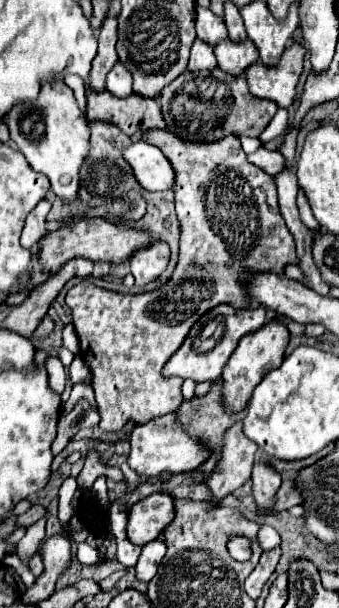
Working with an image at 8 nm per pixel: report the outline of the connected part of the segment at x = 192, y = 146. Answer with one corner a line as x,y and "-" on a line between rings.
152,130
150,134
144,134
142,140
160,148
176,174
176,216
182,228
176,270
164,286
144,294
118,294
102,290
92,282
80,282
66,294
66,304
72,310
72,324
80,340
80,356
92,372
92,388
96,392
96,404
102,416
100,428
106,432
118,432
130,420
134,424
146,424
152,418
176,412
184,400
180,384
166,384
162,368
174,350
182,346
194,322
198,322
202,314
218,304
230,304
232,308
240,310
250,308
250,296
244,286
246,276
262,272
282,274
288,264
300,264
294,238
286,230
278,210
274,178
246,162
246,154
238,138
226,136
218,142
186,142
168,130

